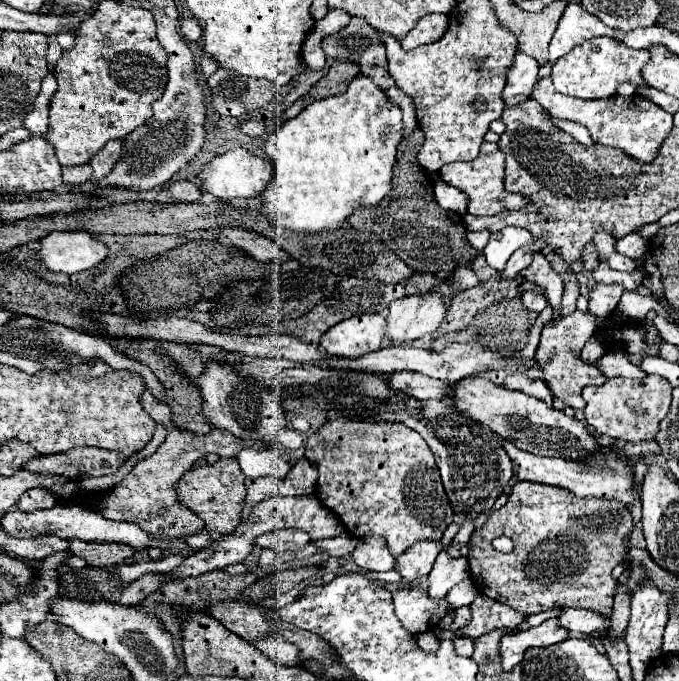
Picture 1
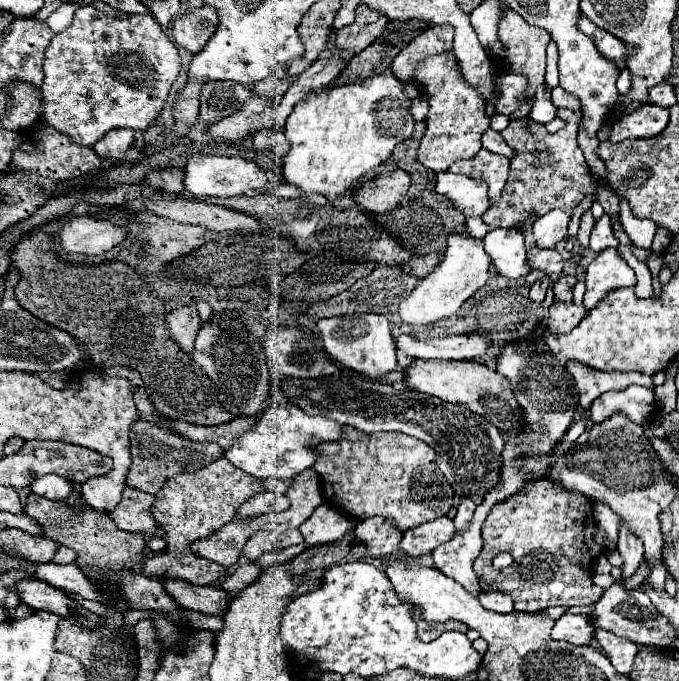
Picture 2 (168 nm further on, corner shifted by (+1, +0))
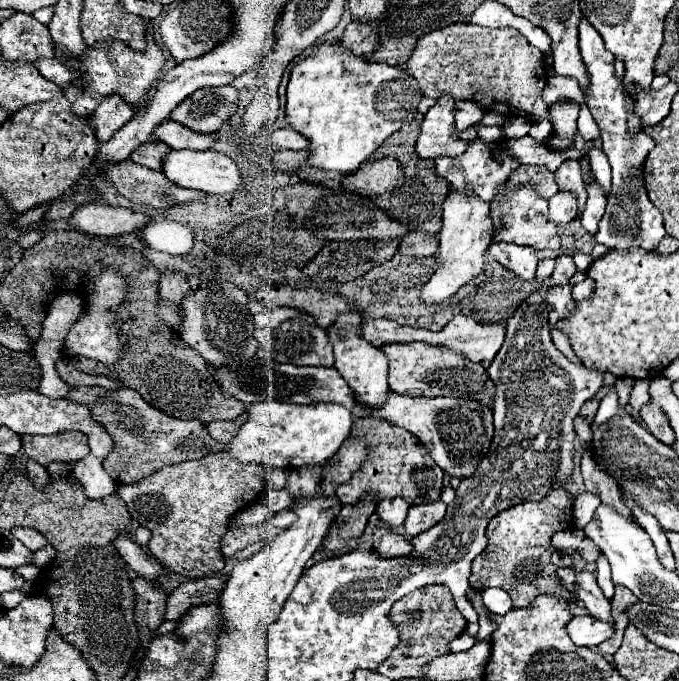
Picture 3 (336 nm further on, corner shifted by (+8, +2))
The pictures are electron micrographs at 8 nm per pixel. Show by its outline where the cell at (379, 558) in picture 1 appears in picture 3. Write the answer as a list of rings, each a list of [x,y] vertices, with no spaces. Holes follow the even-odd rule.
[[[386,498],[376,506],[374,514],[376,514],[376,518],[378,518],[378,522],[382,526],[386,526],[390,530],[396,530],[396,528],[400,528],[404,524],[408,508],[410,508],[410,504],[406,500],[402,500],[402,498],[392,498],[392,500]]]

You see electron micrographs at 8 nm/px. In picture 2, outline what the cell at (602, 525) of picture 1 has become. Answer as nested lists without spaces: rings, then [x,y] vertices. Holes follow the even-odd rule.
[[[547,478],[529,484],[523,494],[493,506],[483,522],[483,550],[473,564],[481,592],[503,590],[511,594],[519,612],[597,602],[603,596],[603,588],[591,582],[589,564],[605,550],[593,542],[597,524],[591,512],[591,504],[583,494],[571,494]],[[499,552],[509,552],[513,564],[503,570],[493,568],[491,562]]]

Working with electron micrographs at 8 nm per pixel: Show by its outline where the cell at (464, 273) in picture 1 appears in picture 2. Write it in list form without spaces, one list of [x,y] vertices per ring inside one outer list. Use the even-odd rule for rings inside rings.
[[[469,232],[451,234],[447,238],[443,260],[435,266],[431,274],[427,274],[421,280],[421,284],[413,290],[413,294],[399,304],[401,320],[409,326],[427,326],[441,318],[453,316],[469,296],[473,296],[481,286],[485,286],[489,278],[489,264],[491,258],[483,248],[483,240],[471,238]]]

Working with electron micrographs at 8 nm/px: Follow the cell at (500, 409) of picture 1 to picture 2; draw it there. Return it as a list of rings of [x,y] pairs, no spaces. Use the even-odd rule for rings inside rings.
[[[415,358],[409,366],[405,366],[403,372],[405,372],[403,384],[411,390],[435,396],[443,402],[465,406],[465,408],[481,414],[483,418],[487,418],[503,434],[523,430],[521,408],[515,400],[509,380],[503,378],[501,374],[497,374],[495,370],[487,368],[485,364],[469,362],[469,360],[419,360],[419,358]]]

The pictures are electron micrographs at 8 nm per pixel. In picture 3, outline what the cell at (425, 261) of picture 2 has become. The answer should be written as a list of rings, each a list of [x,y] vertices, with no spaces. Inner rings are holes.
[[[408,232],[400,242],[398,250],[412,258],[428,258],[436,252],[436,248],[438,248],[436,236],[424,236],[424,232]]]

